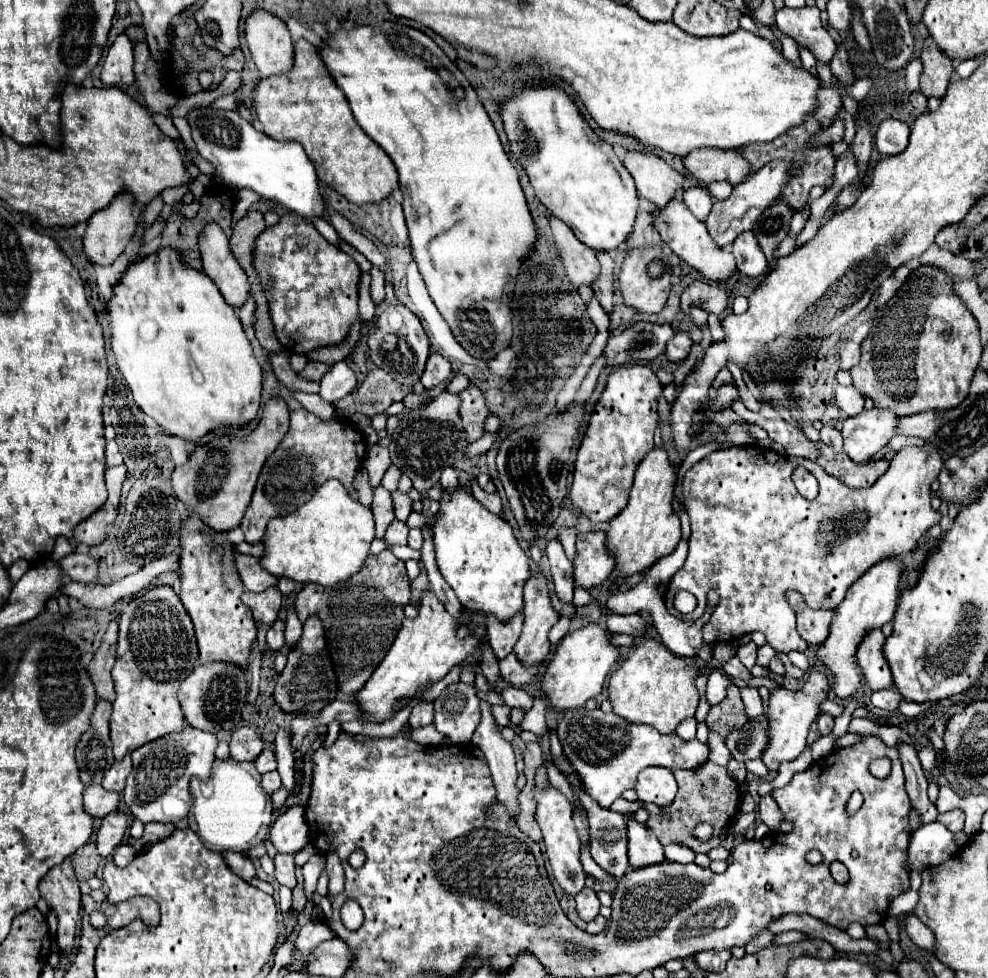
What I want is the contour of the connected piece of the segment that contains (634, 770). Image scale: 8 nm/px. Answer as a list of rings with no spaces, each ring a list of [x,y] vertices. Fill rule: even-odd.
[[[575,708],[567,710],[559,720],[557,736],[563,746],[563,752],[573,762],[581,782],[585,782],[585,792],[589,792],[603,808],[609,808],[613,800],[621,796],[621,792],[635,786],[637,774],[647,766],[661,766],[669,770],[693,770],[707,762],[709,748],[707,744],[693,740],[683,740],[677,734],[657,734],[653,726],[641,726],[625,722],[625,718],[609,712],[601,712],[599,708]]]

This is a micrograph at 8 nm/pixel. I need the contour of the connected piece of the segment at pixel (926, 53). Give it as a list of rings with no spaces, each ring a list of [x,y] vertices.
[[[931,36],[923,44],[921,62],[923,62],[923,72],[921,72],[919,92],[925,94],[927,98],[931,96],[943,98],[953,74],[953,66],[951,66],[951,60],[935,46]]]

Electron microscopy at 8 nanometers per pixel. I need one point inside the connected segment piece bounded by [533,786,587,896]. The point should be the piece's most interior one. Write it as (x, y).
(554, 814)

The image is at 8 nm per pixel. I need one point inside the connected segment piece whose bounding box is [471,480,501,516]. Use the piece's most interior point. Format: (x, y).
(492, 502)

